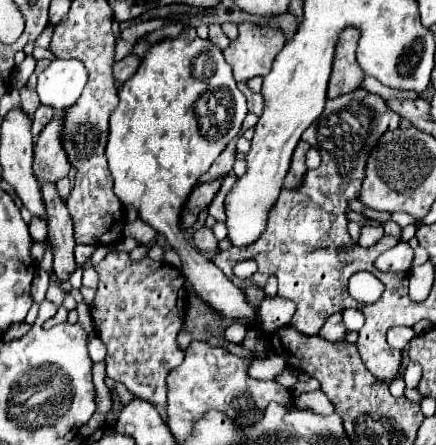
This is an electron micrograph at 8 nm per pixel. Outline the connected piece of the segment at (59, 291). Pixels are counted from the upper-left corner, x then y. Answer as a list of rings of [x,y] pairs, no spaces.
[[[50,276],[50,286],[48,286],[48,292],[46,292],[46,298],[48,298],[48,300],[52,300],[54,304],[62,306],[62,302],[64,302],[64,296],[66,296],[66,294],[68,294],[68,292],[66,292],[64,288],[60,288],[58,280],[56,280],[54,276]]]

